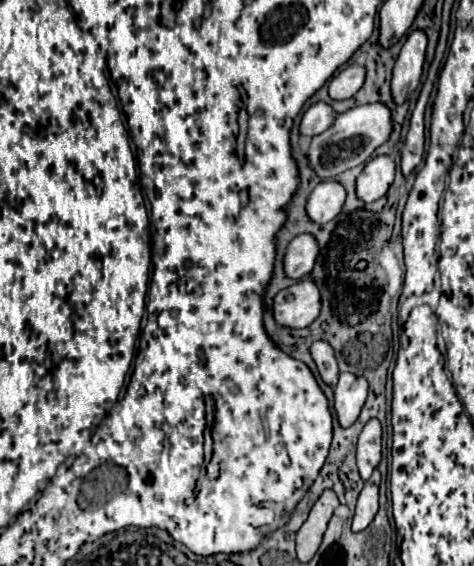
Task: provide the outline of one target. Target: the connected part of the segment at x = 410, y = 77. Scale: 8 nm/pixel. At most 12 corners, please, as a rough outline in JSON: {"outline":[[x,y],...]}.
{"outline":[[407,36],[391,74],[391,96],[403,104],[419,86],[427,36]]}

